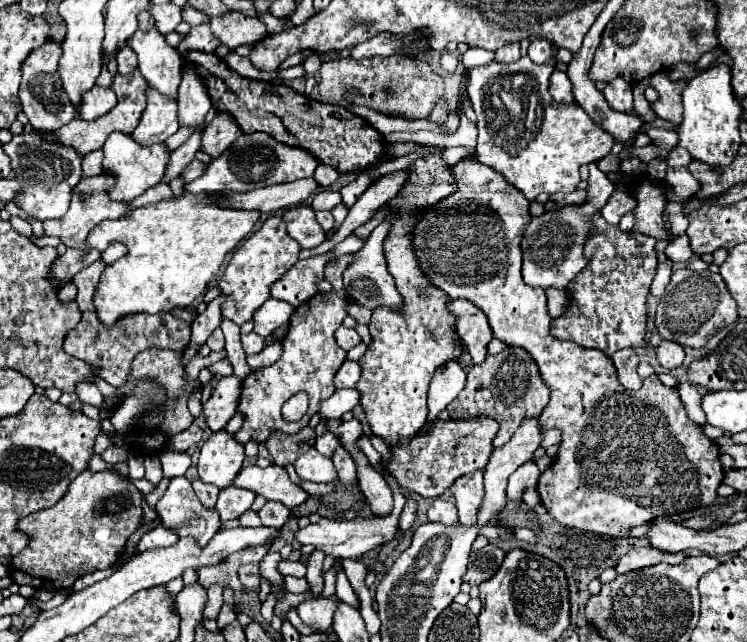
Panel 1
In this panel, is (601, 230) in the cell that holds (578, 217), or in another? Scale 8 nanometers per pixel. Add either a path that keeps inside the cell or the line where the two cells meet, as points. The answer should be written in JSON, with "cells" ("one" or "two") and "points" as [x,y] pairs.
{"cells":"two","points":[[567,289],[569,283],[586,267],[587,258],[583,253],[583,247],[586,240],[590,237],[592,216],[597,211],[601,211]]}

